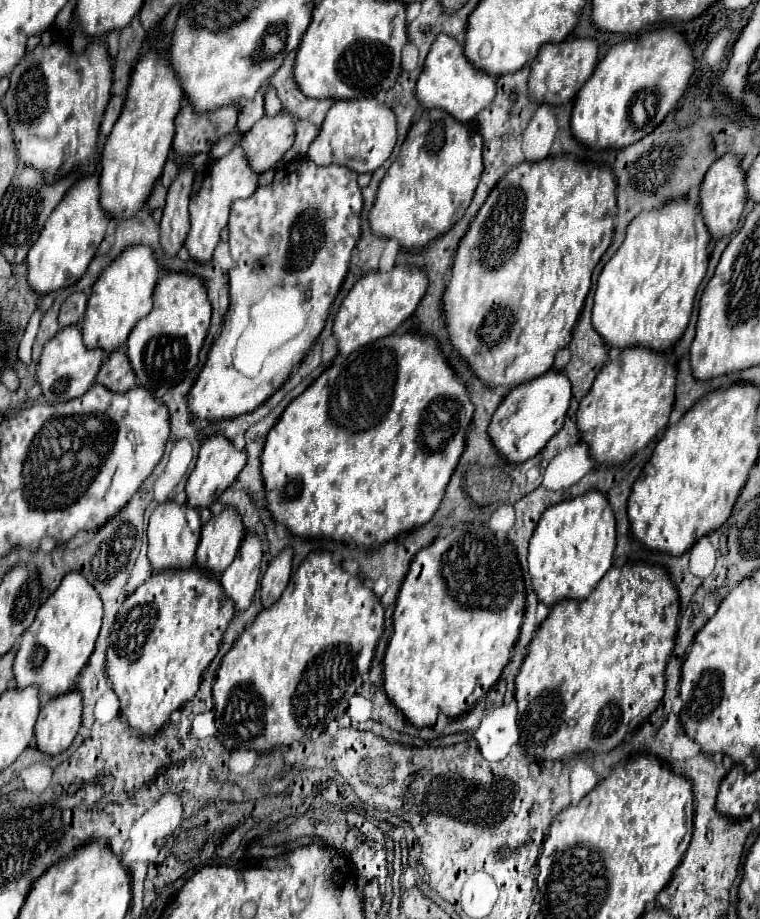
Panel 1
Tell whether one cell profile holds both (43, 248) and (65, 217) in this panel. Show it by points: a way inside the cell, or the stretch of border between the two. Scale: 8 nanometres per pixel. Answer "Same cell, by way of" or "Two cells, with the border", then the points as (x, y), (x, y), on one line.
Same cell, by way of (59, 237)

